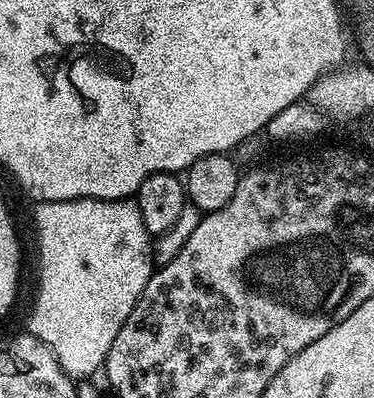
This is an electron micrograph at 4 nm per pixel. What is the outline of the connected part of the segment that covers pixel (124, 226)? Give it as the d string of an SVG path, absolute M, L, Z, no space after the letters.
M131 198L127 199L71 199L70 201L54 201L54 205L42 207L38 214L38 223L35 230L40 232L40 292L36 295L36 308L32 311L32 320L26 324L27 330L36 338L43 341L52 355L58 361L58 365L74 381L87 380L90 375L103 368L104 362L108 359L110 345L114 345L114 337L118 337L118 331L122 325L126 325L126 317L134 309L138 297L142 297L142 289L150 281L154 270L154 239L149 235L146 225L142 221L140 206Z

